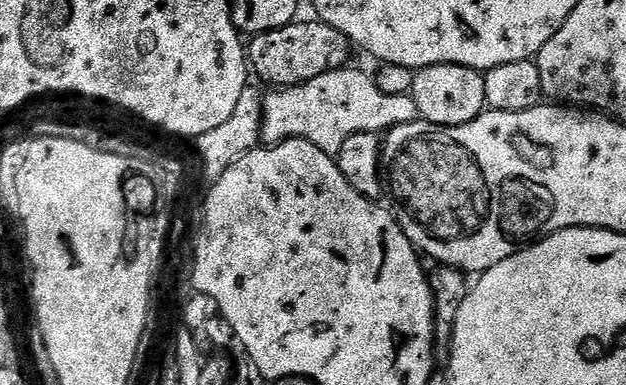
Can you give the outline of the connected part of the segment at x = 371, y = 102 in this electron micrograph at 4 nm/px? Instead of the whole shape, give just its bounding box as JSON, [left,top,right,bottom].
[261,69,418,156]

